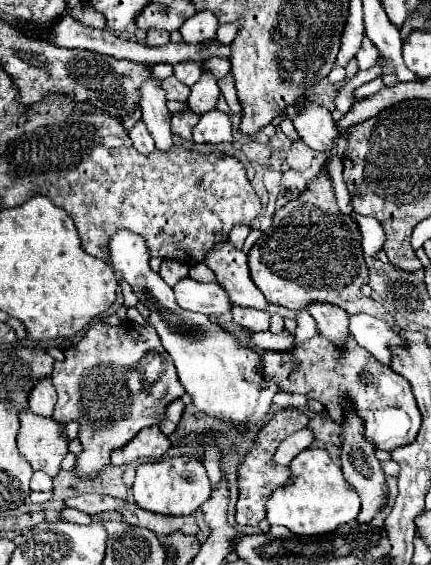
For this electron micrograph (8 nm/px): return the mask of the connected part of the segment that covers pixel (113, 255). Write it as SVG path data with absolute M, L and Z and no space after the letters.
M120 230L118 234L114 234L114 238L110 240L110 264L112 264L112 268L116 272L122 274L122 278L132 286L134 294L138 296L138 300L142 304L146 304L148 310L150 310L150 318L146 320L140 315L136 307L130 308L127 310L127 319L138 324L150 324L150 326L156 328L158 336L162 338L162 346L166 348L166 352L174 360L180 384L192 396L192 400L194 400L194 404L196 404L196 408L200 412L204 412L208 416L230 420L230 422L240 424L240 426L256 424L258 420L262 420L268 414L268 410L270 410L272 396L278 392L278 386L274 386L274 382L264 380L264 376L254 372L254 366L260 362L258 354L254 350L250 350L248 344L240 342L236 336L226 332L220 324L212 324L208 320L208 316L182 310L176 304L172 288L160 278L158 272L150 270L148 262L150 262L150 256L146 254L146 244L142 242L142 238L138 238L138 234L130 234L128 230Z

